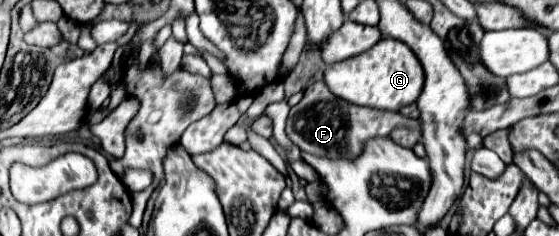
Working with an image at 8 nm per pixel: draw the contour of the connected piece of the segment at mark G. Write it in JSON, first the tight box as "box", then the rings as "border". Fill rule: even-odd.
{"box":[324,37,424,111],"border":[[[384,37],[366,53],[360,53],[336,65],[328,65],[324,73],[324,81],[334,95],[354,105],[386,109],[386,111],[400,111],[402,107],[418,99],[424,87],[424,71],[416,55],[404,43]]]}

